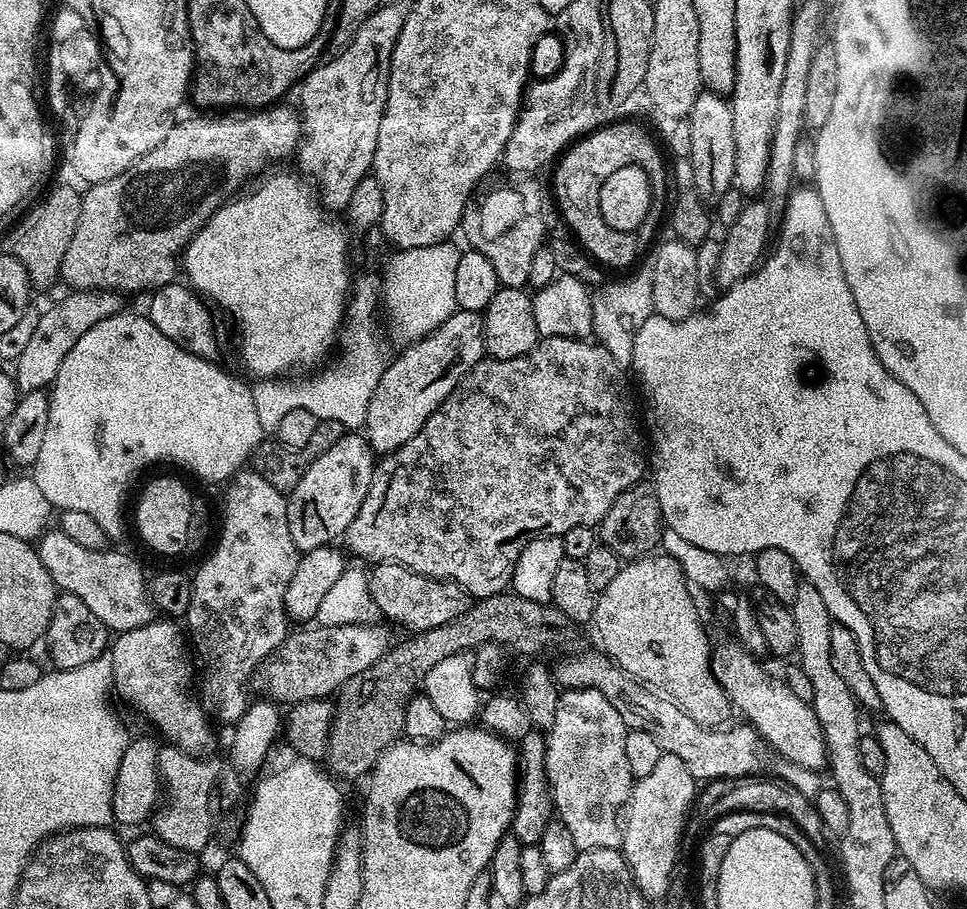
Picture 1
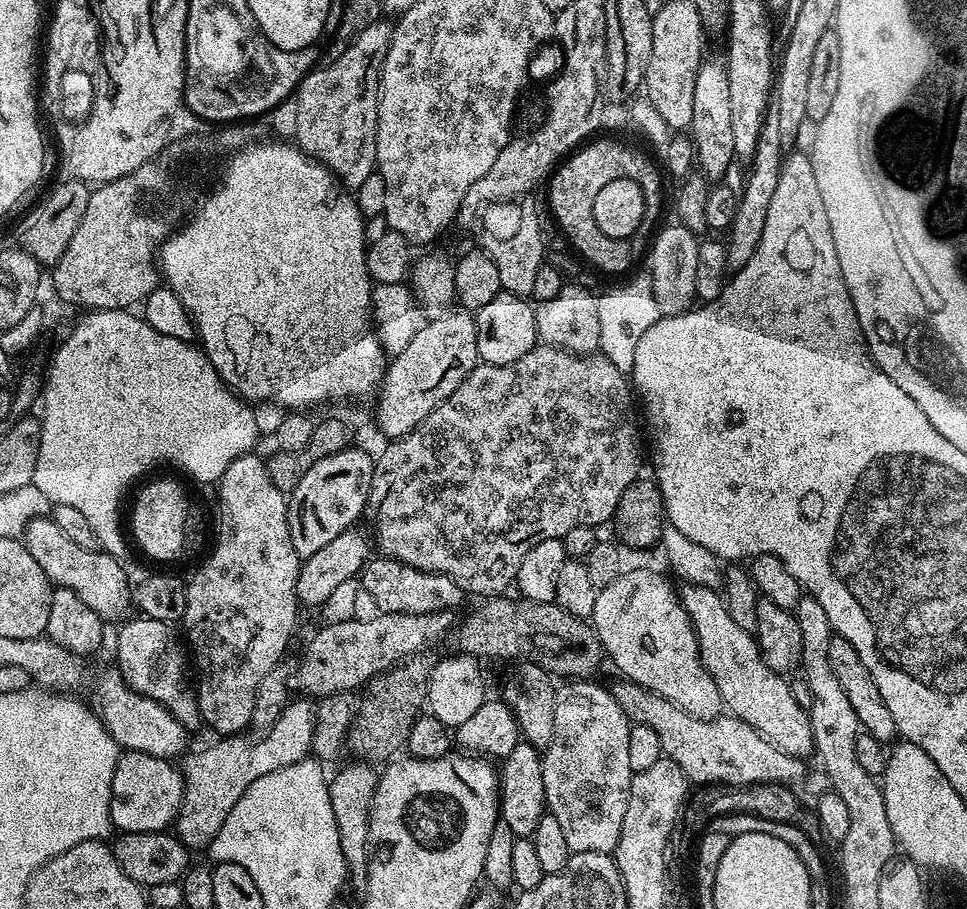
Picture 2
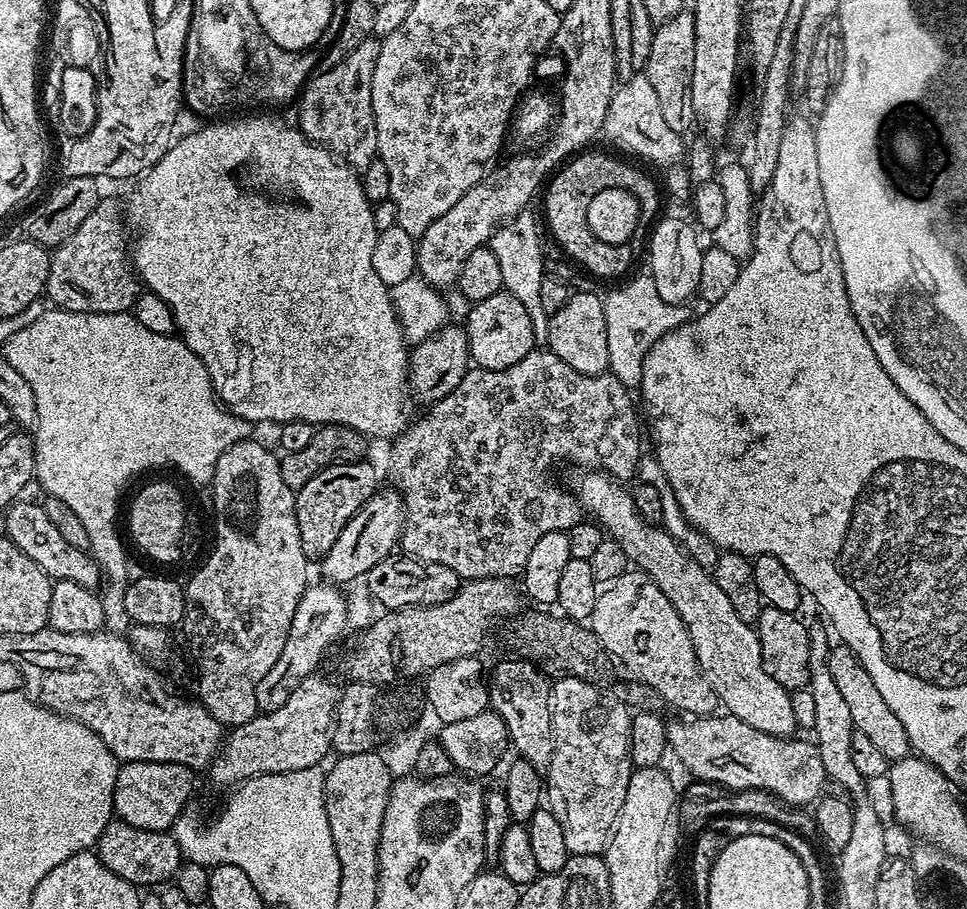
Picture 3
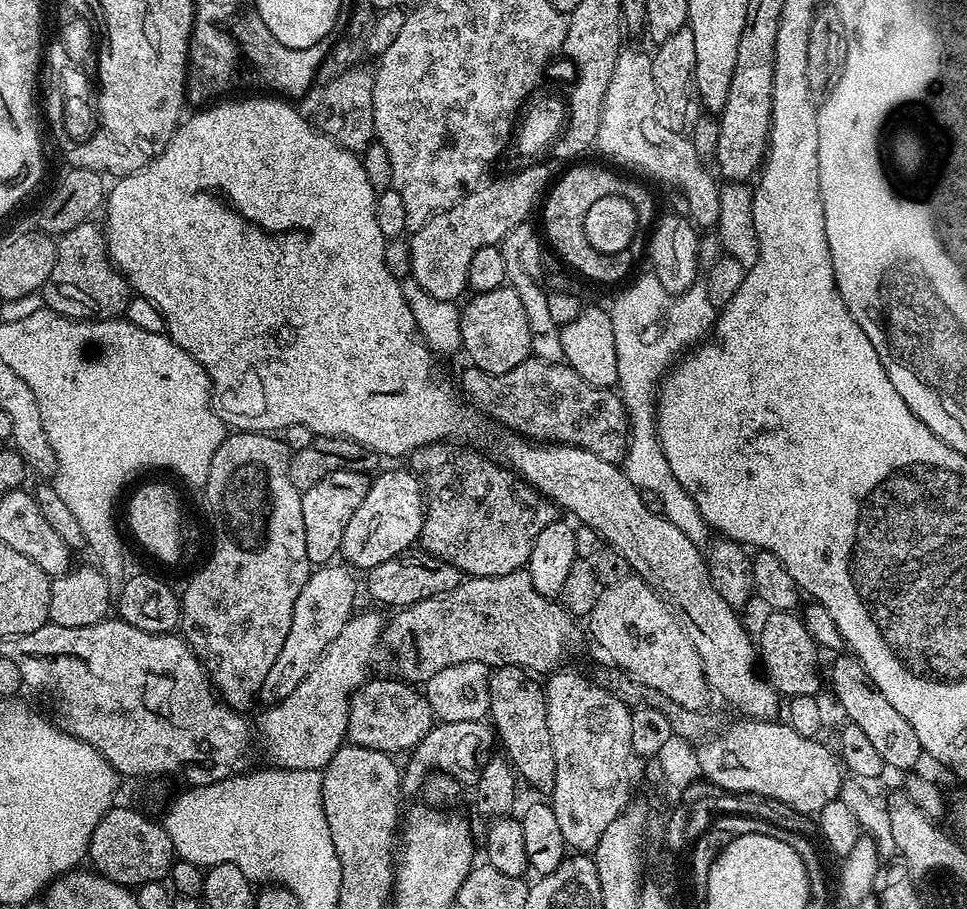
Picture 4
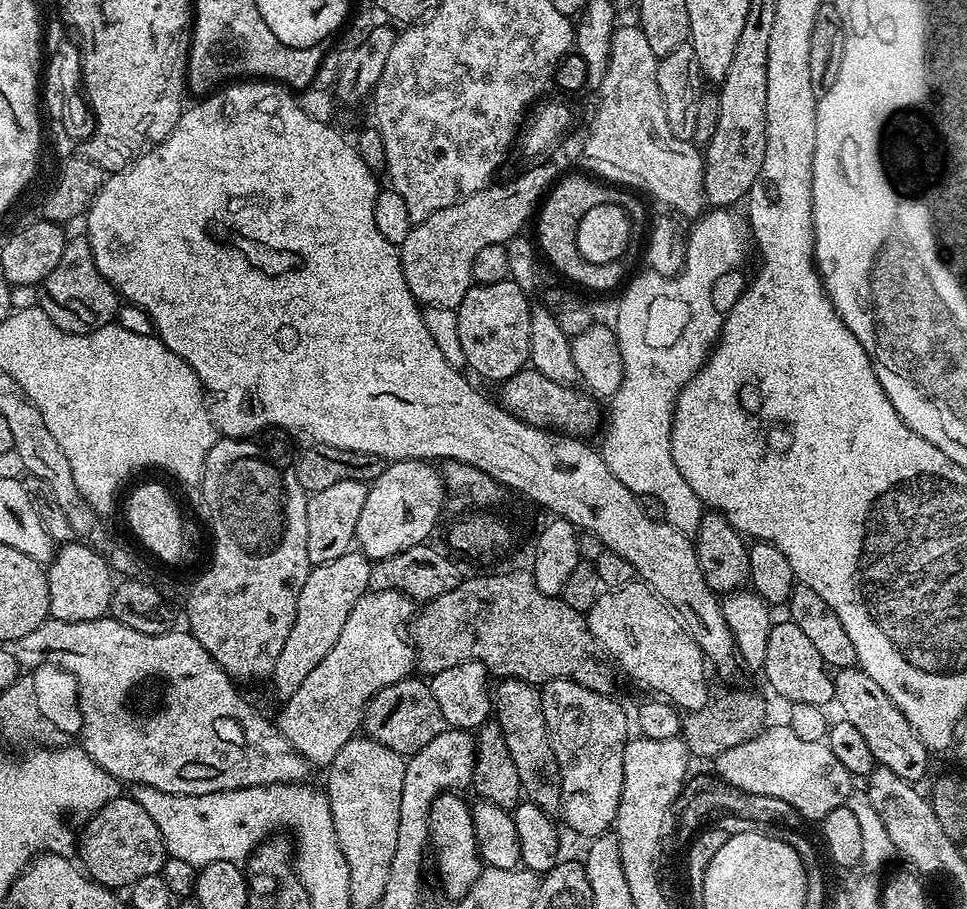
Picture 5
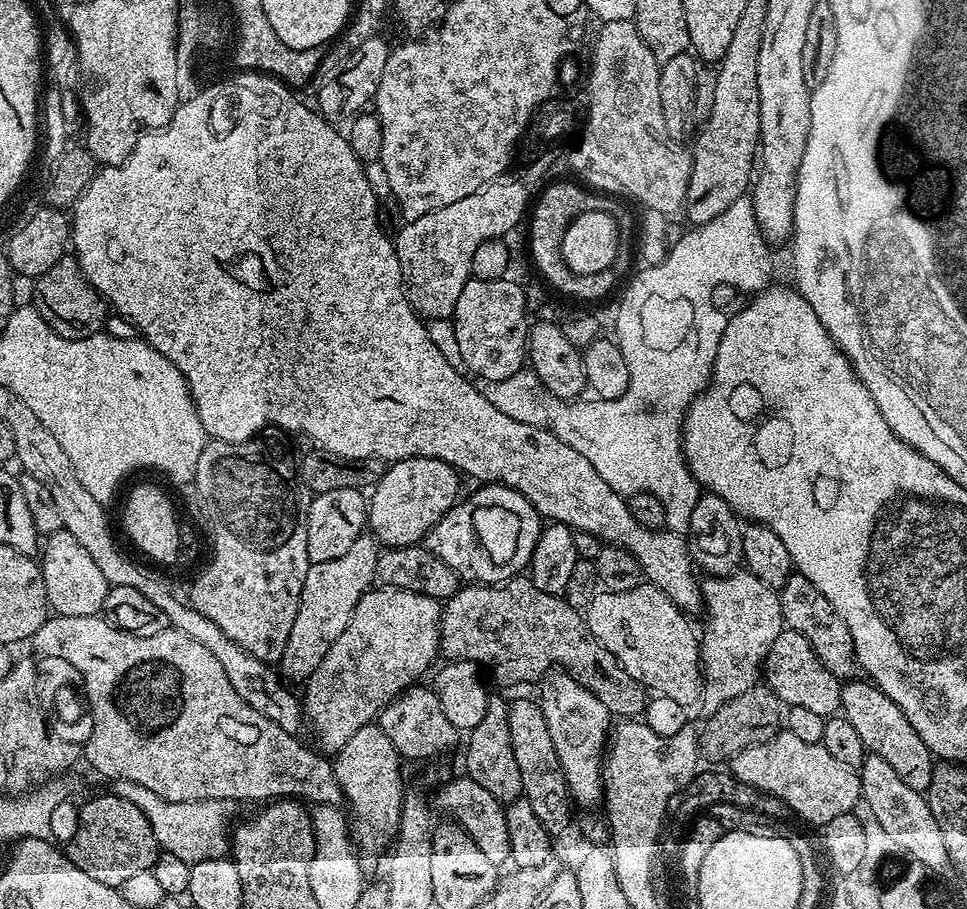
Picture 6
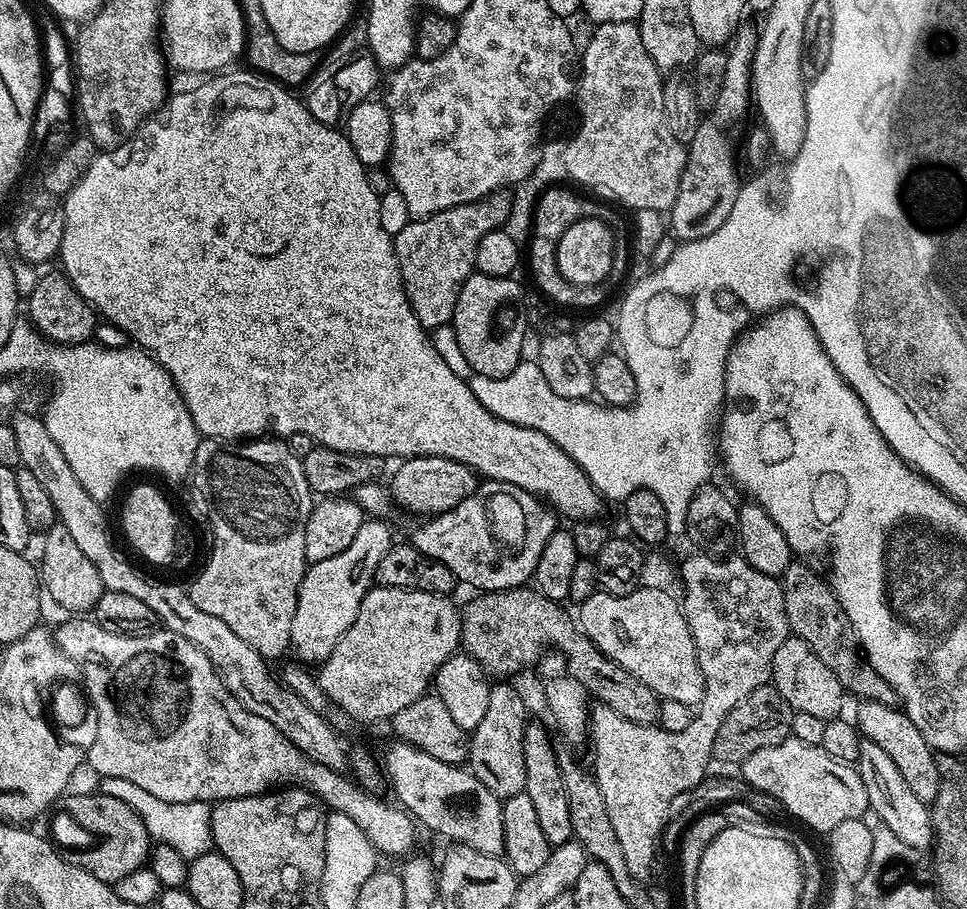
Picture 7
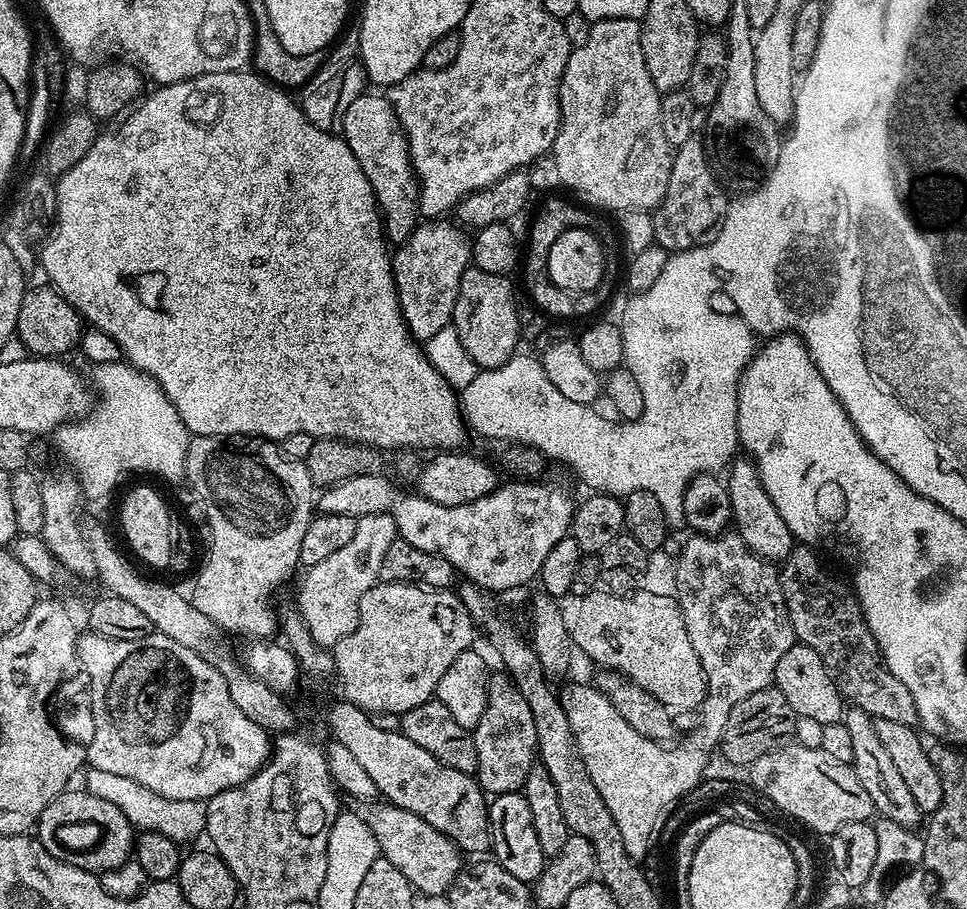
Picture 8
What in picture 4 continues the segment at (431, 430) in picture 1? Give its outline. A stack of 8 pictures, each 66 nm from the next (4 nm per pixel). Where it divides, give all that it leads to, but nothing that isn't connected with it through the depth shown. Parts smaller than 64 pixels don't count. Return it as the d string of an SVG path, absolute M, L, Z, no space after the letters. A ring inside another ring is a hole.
M535 358L522 361L514 370L506 370L506 374L489 376L479 370L471 374L463 391L489 421L497 420L501 429L537 442L573 444L607 460L623 461L629 426L619 391L586 382L563 362L551 364ZM441 442L439 444L427 444L425 448L418 448L415 452L411 453L411 471L422 477L422 484L426 489L426 511L424 513L424 525L420 531L420 539L418 541L419 547L432 556L437 556L446 562L450 562L461 574L468 578L473 576L501 576L502 574L519 572L527 565L530 558L530 550L534 546L534 538L538 538L538 534L542 534L542 530L546 530L546 526L550 526L557 520L558 509L551 500L547 500L545 496L540 495L525 480L521 480L511 468L504 467L503 464L492 458L483 460L478 453L471 452L468 448L471 447L457 446L452 442Z

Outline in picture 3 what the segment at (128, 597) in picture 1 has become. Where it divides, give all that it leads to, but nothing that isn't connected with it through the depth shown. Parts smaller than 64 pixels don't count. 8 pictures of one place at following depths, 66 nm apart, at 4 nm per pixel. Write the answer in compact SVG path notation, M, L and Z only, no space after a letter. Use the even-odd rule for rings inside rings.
M24 502L13 503L3 513L3 516L5 515L3 531L8 539L14 542L14 546L18 546L18 550L22 550L22 554L26 554L26 558L30 558L30 562L38 565L45 574L52 577L53 581L78 582L78 586L86 586L93 590L99 589L102 584L102 573L91 555L78 550L78 546L70 546L70 542L66 542L62 534L58 534L54 522L46 518L43 503L20 503Z

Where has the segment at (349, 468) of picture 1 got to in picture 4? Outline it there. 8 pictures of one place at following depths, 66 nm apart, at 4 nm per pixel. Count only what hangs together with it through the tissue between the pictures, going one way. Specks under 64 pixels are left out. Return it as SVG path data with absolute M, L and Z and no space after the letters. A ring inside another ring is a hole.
M340 470L322 478L322 482L314 482L310 490L302 493L302 522L306 525L306 558L314 566L323 566L335 561L340 556L342 534L350 517L362 498L366 498L370 480L363 472Z

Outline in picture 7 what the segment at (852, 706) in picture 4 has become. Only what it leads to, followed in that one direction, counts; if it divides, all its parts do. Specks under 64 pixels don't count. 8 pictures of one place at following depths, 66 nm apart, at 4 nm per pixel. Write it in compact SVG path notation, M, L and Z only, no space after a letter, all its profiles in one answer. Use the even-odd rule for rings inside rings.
M865 700L861 701L858 706L854 722L860 734L865 739L878 743L878 746L882 747L882 750L893 759L898 774L902 774L902 779L906 781L906 786L910 786L910 791L923 804L931 805L938 794L940 775L934 750L922 737L922 732L918 730L914 722L911 722L903 709L895 705Z

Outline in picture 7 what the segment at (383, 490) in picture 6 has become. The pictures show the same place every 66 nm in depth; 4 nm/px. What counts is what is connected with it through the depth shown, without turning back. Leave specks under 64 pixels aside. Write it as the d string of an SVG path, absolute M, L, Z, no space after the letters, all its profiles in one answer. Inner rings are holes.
M410 456L401 464L404 465L392 476L390 495L399 507L401 504L406 511L417 512L420 518L436 516L458 506L458 502L466 502L478 487L478 477L472 468L450 458Z

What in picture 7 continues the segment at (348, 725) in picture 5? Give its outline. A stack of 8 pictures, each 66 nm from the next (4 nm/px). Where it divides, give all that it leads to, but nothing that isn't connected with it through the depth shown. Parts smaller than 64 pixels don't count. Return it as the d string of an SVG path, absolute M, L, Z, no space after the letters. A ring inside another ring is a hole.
M373 586L362 598L358 618L334 646L330 658L319 665L320 688L329 705L341 708L352 720L372 724L375 720L391 721L398 710L406 710L410 702L422 698L433 687L442 662L457 655L461 647L462 612L453 597L438 592L419 592L409 588L381 588Z

